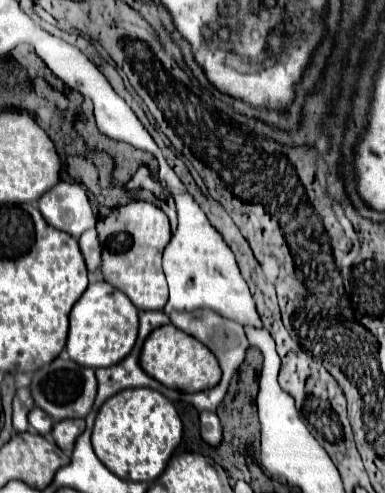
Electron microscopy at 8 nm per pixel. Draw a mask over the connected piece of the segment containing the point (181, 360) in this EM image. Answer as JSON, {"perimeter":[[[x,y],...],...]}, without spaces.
{"perimeter":[[[164,324],[156,328],[144,342],[142,352],[140,352],[140,366],[148,376],[158,380],[160,384],[180,390],[180,392],[198,392],[212,388],[220,382],[220,366],[216,356],[196,338],[190,334],[178,330],[172,324]]]}

